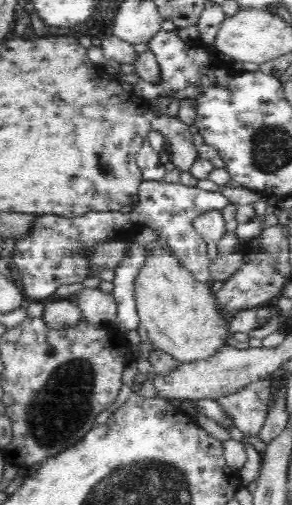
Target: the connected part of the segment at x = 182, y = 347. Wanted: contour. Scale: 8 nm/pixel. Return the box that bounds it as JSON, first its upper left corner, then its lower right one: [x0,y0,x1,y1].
[134,243,229,362]

